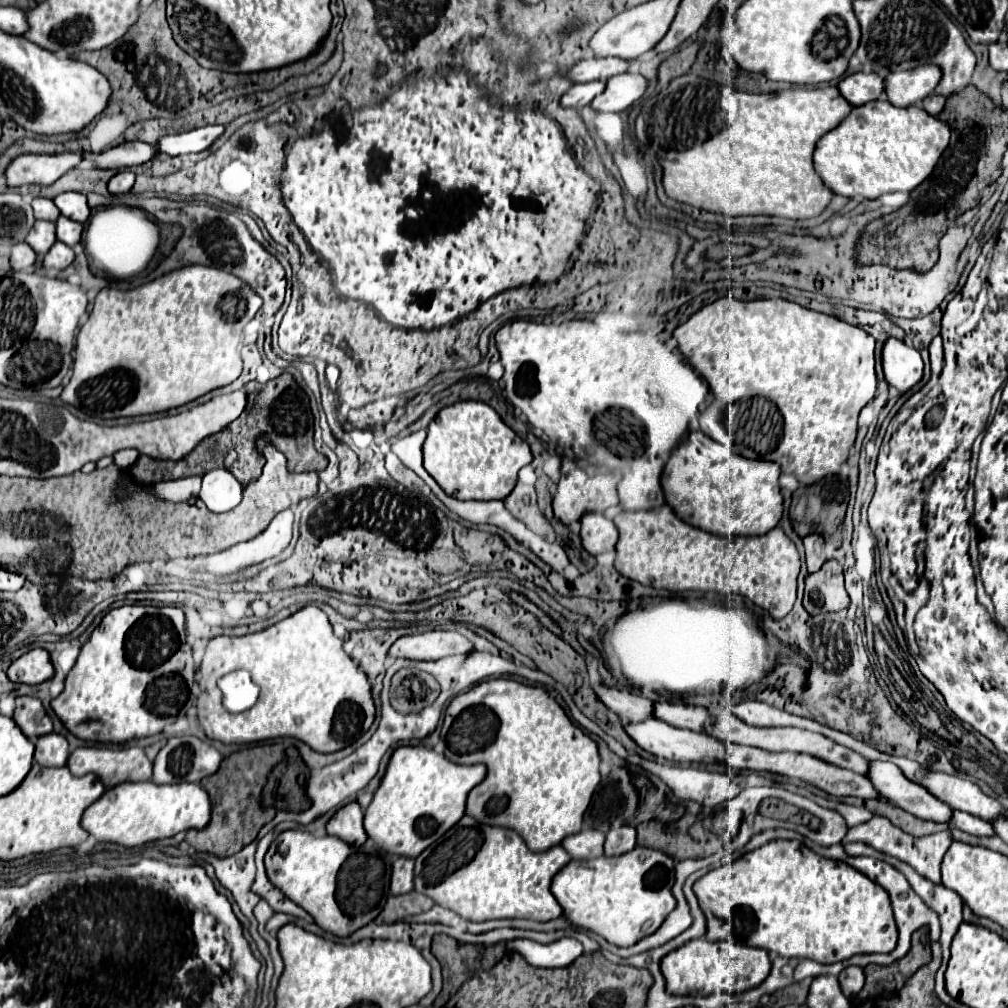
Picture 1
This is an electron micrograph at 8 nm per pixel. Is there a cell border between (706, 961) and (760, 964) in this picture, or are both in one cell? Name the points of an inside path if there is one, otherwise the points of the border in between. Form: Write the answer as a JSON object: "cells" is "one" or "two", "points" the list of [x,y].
{"cells":"one","points":[[712,956],[722,972],[731,968],[742,972],[749,967]]}

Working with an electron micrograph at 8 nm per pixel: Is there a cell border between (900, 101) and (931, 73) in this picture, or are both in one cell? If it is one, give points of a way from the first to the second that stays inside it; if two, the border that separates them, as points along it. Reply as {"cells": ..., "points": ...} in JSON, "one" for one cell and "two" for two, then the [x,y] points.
{"cells":"one","points":[[905,99]]}

